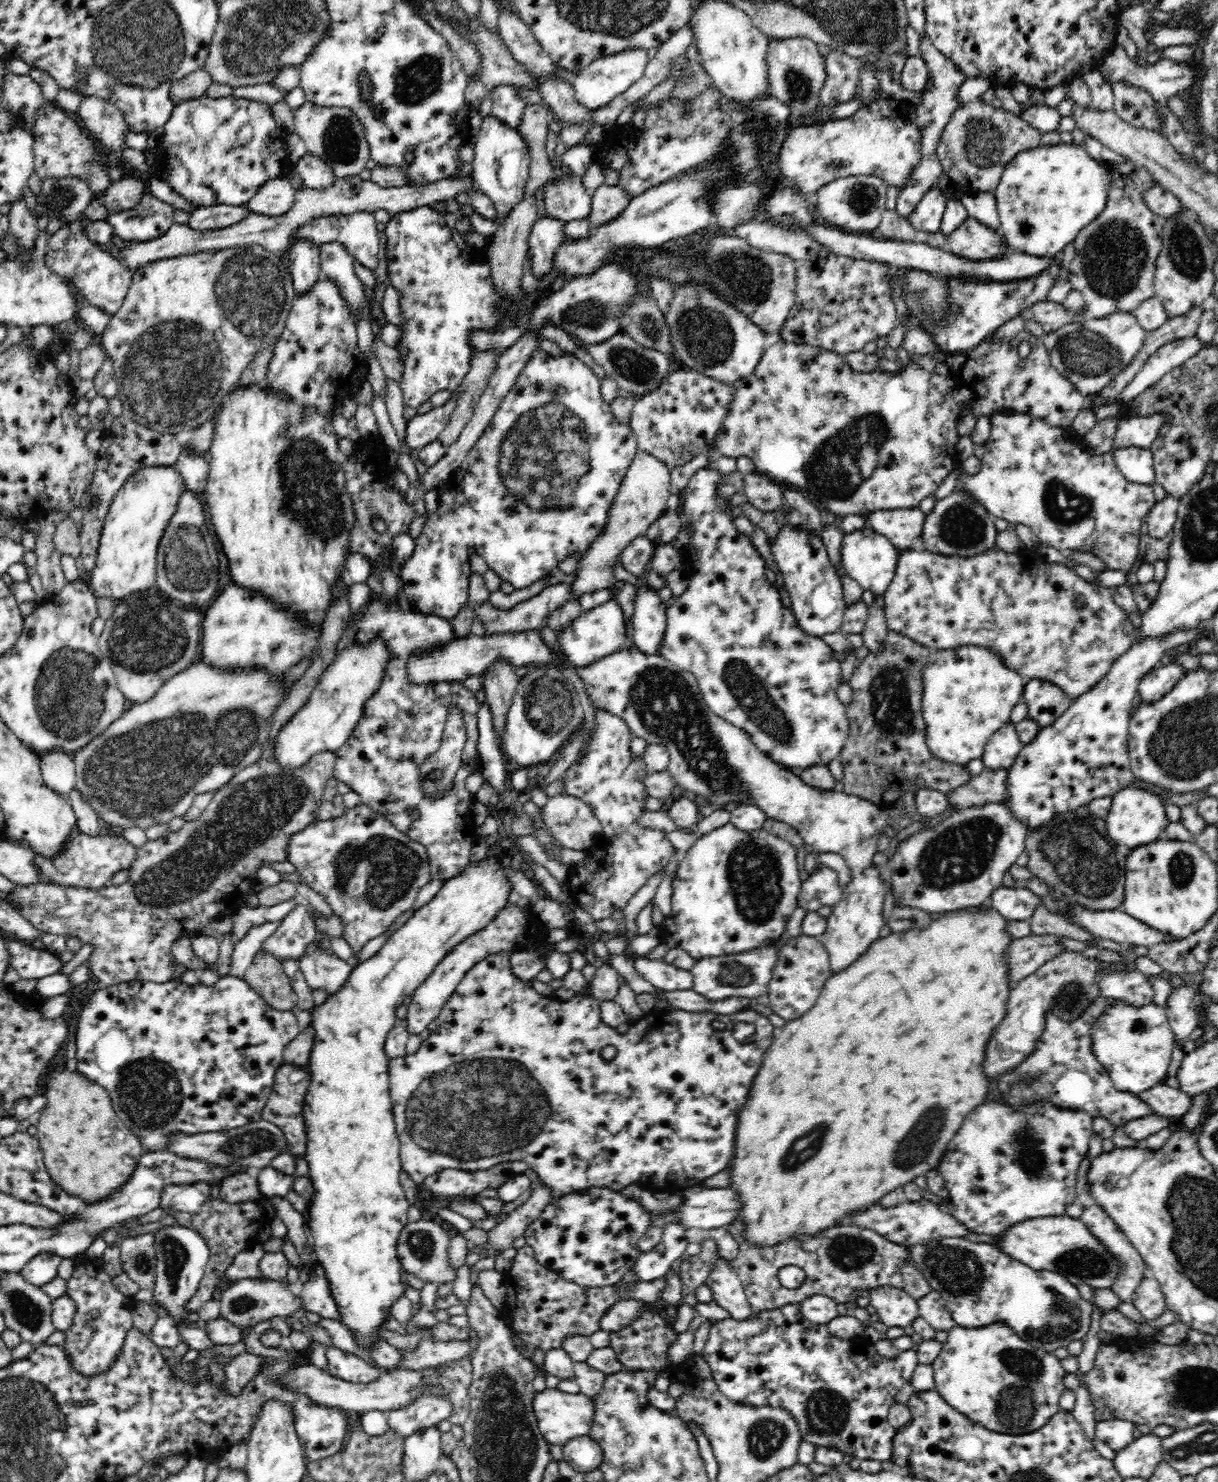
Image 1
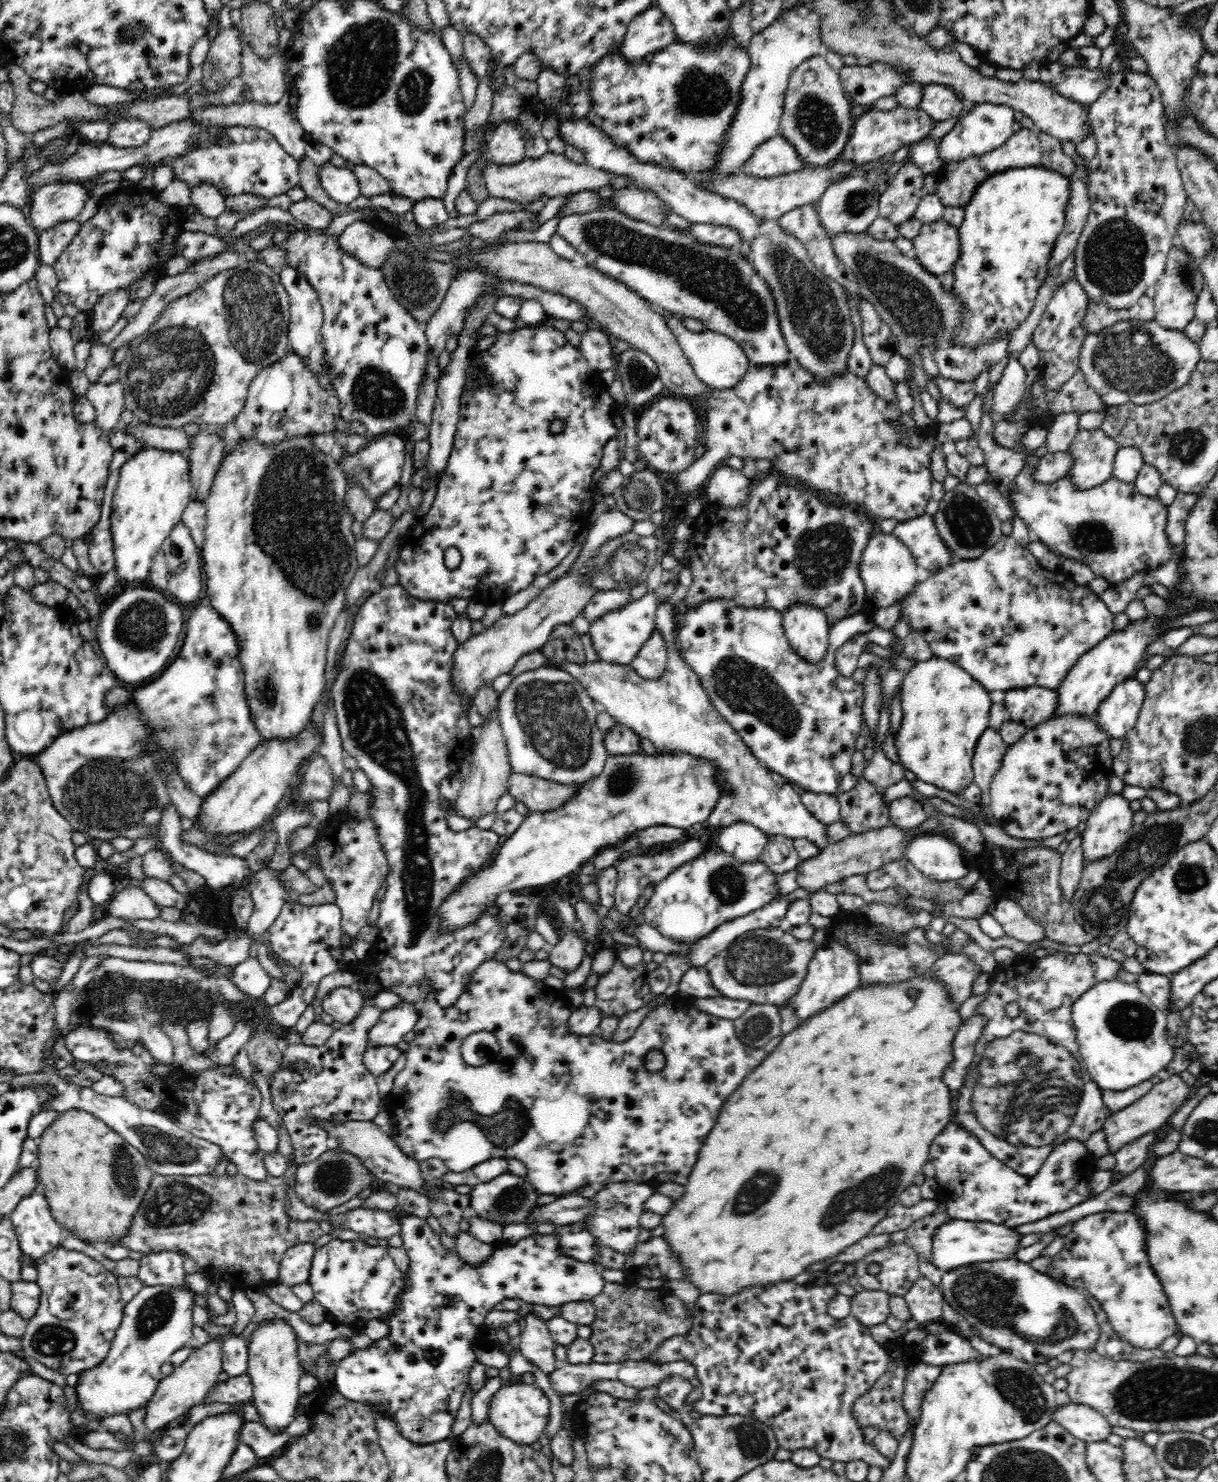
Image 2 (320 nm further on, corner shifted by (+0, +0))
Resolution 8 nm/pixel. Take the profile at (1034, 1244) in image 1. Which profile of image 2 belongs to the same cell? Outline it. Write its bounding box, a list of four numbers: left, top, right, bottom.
[930,1218,1022,1272]

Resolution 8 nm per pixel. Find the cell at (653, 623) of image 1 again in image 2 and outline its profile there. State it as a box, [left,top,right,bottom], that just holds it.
[630,630,667,680]

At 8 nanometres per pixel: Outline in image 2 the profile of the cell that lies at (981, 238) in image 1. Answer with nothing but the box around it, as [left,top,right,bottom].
[911,220,960,276]

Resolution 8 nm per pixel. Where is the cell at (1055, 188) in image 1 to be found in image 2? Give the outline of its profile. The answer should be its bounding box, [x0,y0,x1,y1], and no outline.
[949,165,1070,349]

